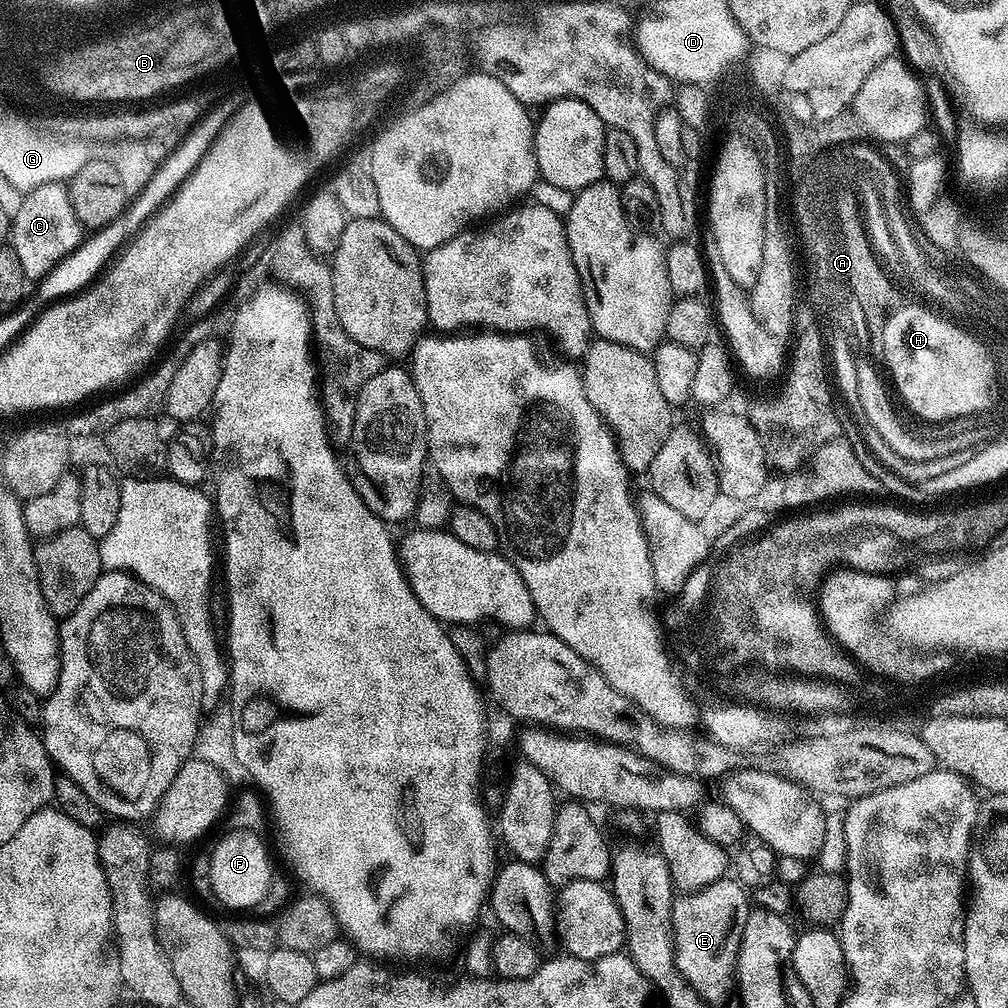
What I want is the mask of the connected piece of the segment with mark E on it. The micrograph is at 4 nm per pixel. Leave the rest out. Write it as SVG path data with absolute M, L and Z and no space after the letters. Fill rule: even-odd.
M735 878L719 880L697 892L681 895L673 902L672 930L677 968L709 1005L715 1006L731 992L733 995L736 959L749 911L749 893Z

